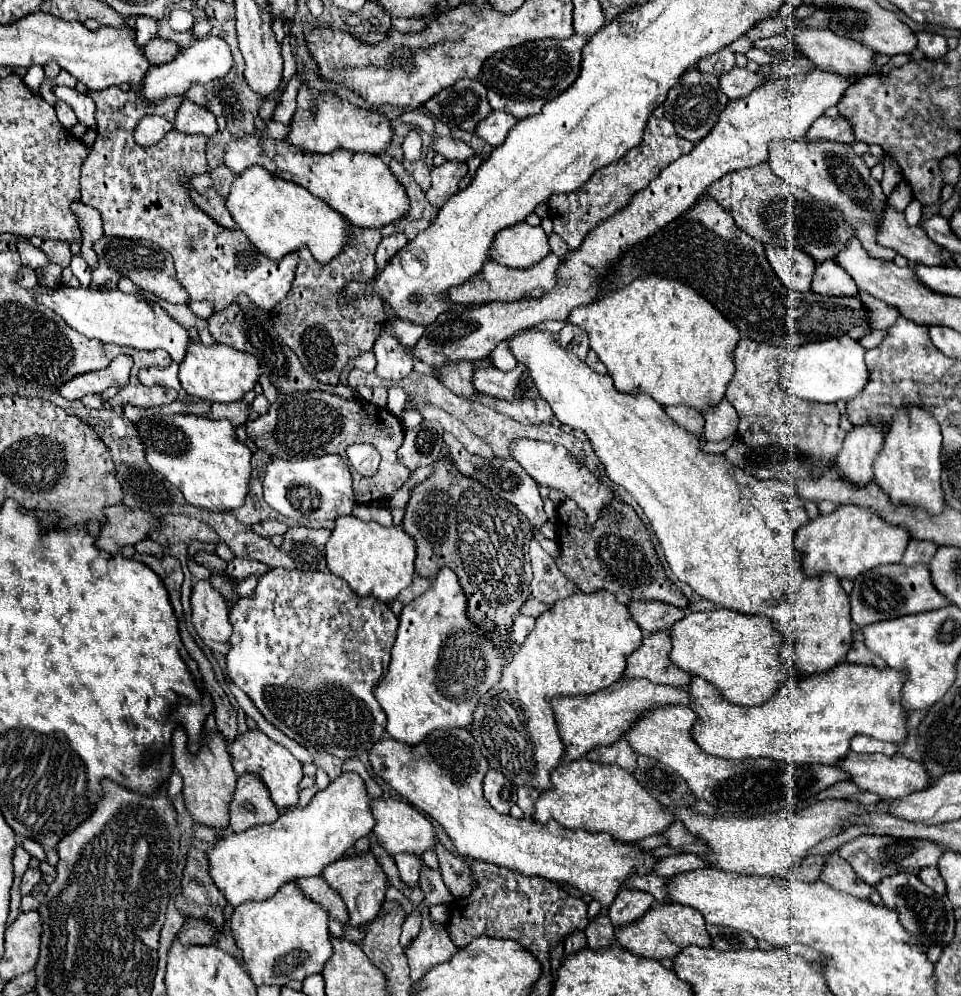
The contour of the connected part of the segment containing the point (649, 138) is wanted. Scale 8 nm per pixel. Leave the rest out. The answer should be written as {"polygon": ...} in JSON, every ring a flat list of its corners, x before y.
{"polygon":[[654,115,648,119,648,125,644,129,644,139,640,145,630,149,624,157,618,161,594,171,594,175,576,191,572,193,558,193,548,199,548,209,550,209,550,219,554,221,554,233,568,243,568,247,574,251,582,245,584,237,588,231,614,215,618,209,626,207,628,201,632,199,634,193,642,191,648,187,652,179,658,177,658,173,668,167,668,163,676,161,678,157,686,155,692,151,692,143,682,139,674,127,668,123,668,119,656,119]]}

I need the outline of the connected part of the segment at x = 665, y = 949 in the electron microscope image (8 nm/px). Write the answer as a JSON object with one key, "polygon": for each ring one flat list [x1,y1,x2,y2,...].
{"polygon":[[656,903,654,907,648,909,648,913,644,913,644,917,624,927,616,927,614,935,620,947,632,951,634,955,642,955,650,959,664,959,664,957,674,959,688,945,710,947,710,935,706,931,702,913,680,903]]}

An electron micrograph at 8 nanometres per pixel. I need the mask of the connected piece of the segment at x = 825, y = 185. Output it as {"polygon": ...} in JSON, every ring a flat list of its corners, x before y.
{"polygon":[[806,137,782,143,770,143,770,159,768,159,774,175,788,181,790,185,808,191,816,201,824,201,842,211,842,215,856,227,858,239,870,257,892,261,896,253,892,249,880,247,876,243,876,221,882,217,886,207,886,197,876,179,870,177,870,169,864,159,854,153,854,149,846,143,830,143,822,139,822,143,810,143]]}

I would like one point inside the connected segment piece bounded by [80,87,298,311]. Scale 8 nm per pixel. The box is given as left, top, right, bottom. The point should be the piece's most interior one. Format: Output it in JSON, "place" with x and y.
{"place":[137,190]}

